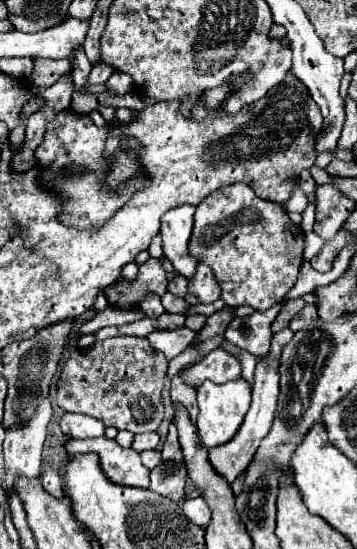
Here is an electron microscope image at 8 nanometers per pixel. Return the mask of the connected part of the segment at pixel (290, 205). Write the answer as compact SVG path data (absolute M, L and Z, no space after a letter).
M294 177L294 189L292 189L292 197L284 203L286 211L294 211L294 213L304 213L304 207L308 205L308 199L304 195L304 191L300 189L300 177Z

